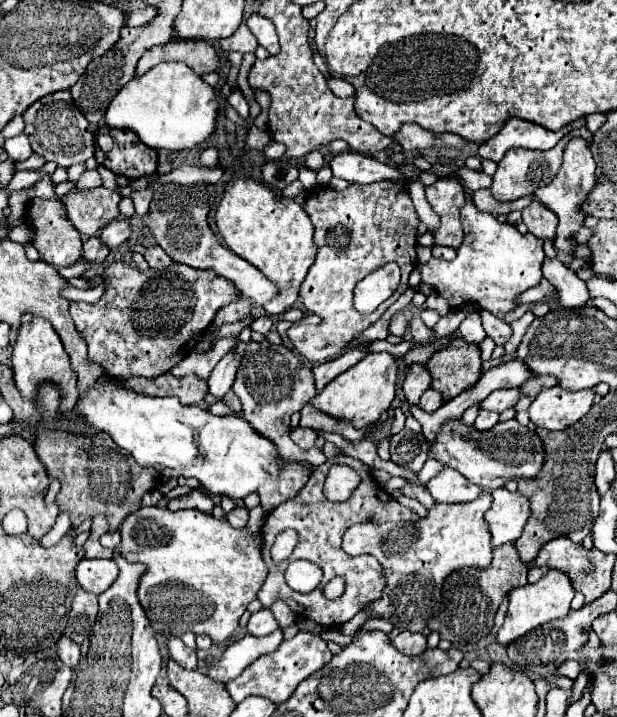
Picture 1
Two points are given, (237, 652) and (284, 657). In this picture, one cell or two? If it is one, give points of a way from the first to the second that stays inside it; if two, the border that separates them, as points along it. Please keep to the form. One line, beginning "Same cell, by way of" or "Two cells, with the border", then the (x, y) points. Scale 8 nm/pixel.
Two cells, with the border (225, 684), (238, 677), (256, 659), (277, 651), (283, 639)

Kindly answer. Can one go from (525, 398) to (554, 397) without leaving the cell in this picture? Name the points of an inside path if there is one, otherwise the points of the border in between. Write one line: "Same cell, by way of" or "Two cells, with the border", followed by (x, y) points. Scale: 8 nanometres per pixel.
Two cells, with the border (529, 412), (530, 405), (534, 402), (534, 399), (536, 399), (536, 397), (544, 389), (559, 386)

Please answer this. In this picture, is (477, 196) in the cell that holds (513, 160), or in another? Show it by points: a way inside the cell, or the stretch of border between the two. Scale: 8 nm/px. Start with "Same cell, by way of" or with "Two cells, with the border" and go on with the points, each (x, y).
Two cells, with the border (489, 189), (492, 192), (494, 199), (497, 199), (501, 202), (515, 201), (521, 199), (522, 197), (533, 196)

